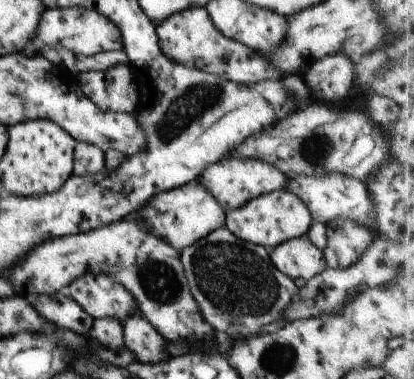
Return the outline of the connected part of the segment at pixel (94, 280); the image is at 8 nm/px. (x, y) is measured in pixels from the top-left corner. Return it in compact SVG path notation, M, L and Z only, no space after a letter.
M85 274L66 291L93 318L113 318L124 324L138 312L135 298L107 274Z

